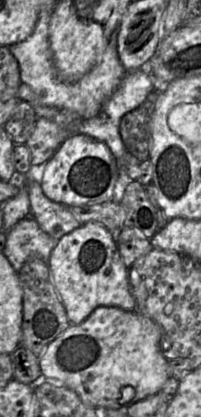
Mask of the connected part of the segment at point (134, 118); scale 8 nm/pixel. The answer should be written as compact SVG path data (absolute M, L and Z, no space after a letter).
M155 88L138 108L125 114L120 122L123 143L139 161L149 159L152 145L151 119L162 89Z

